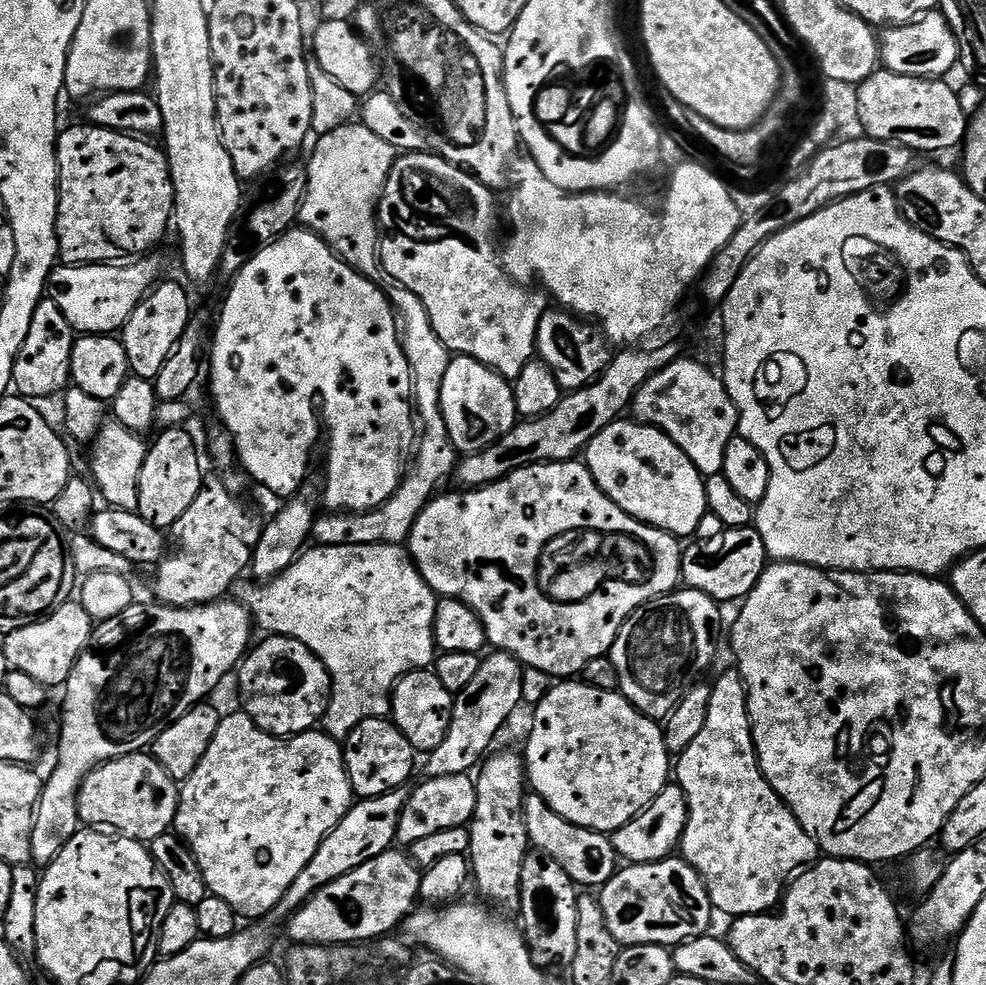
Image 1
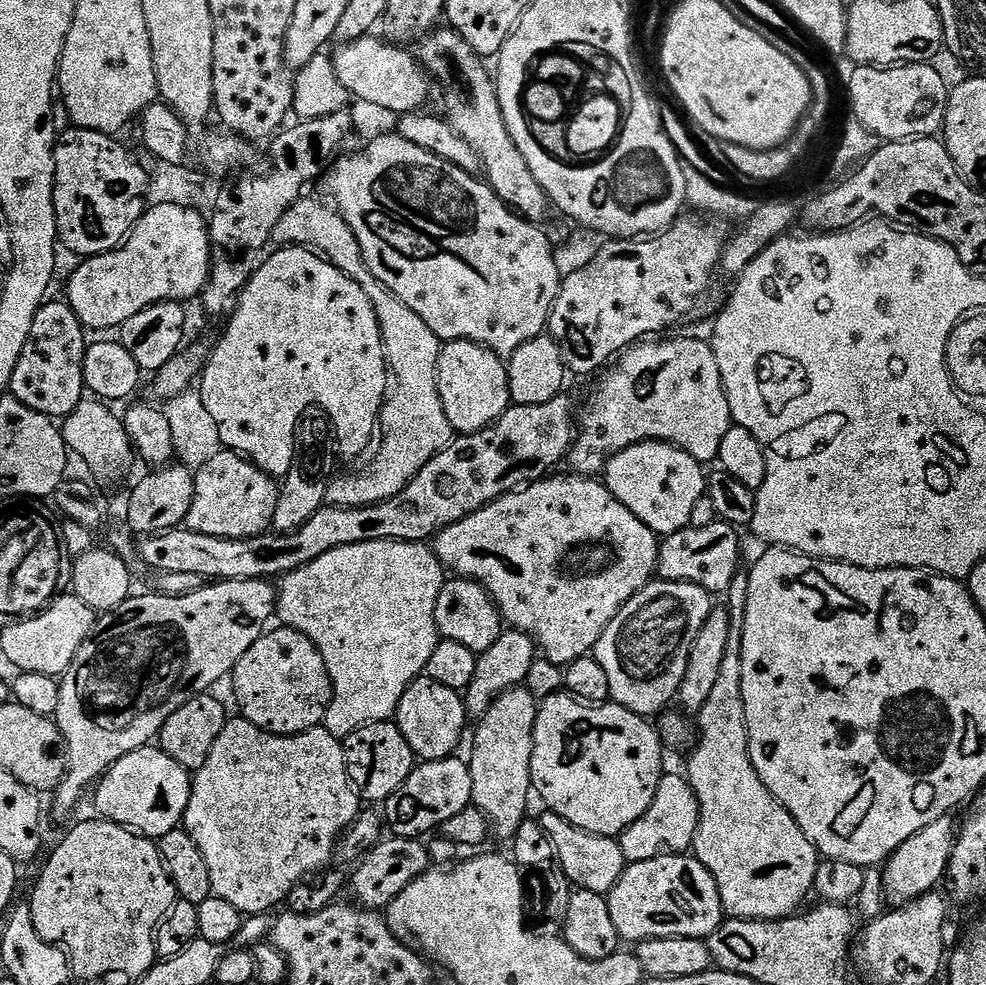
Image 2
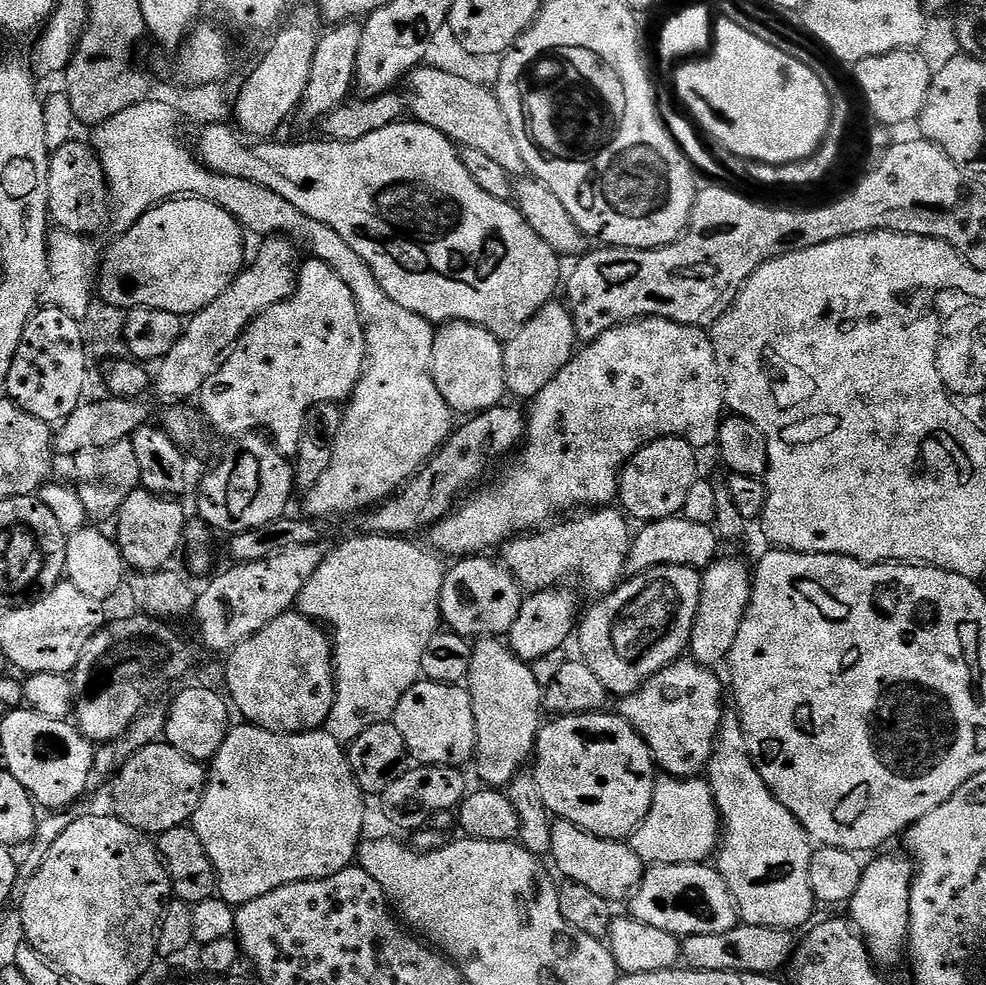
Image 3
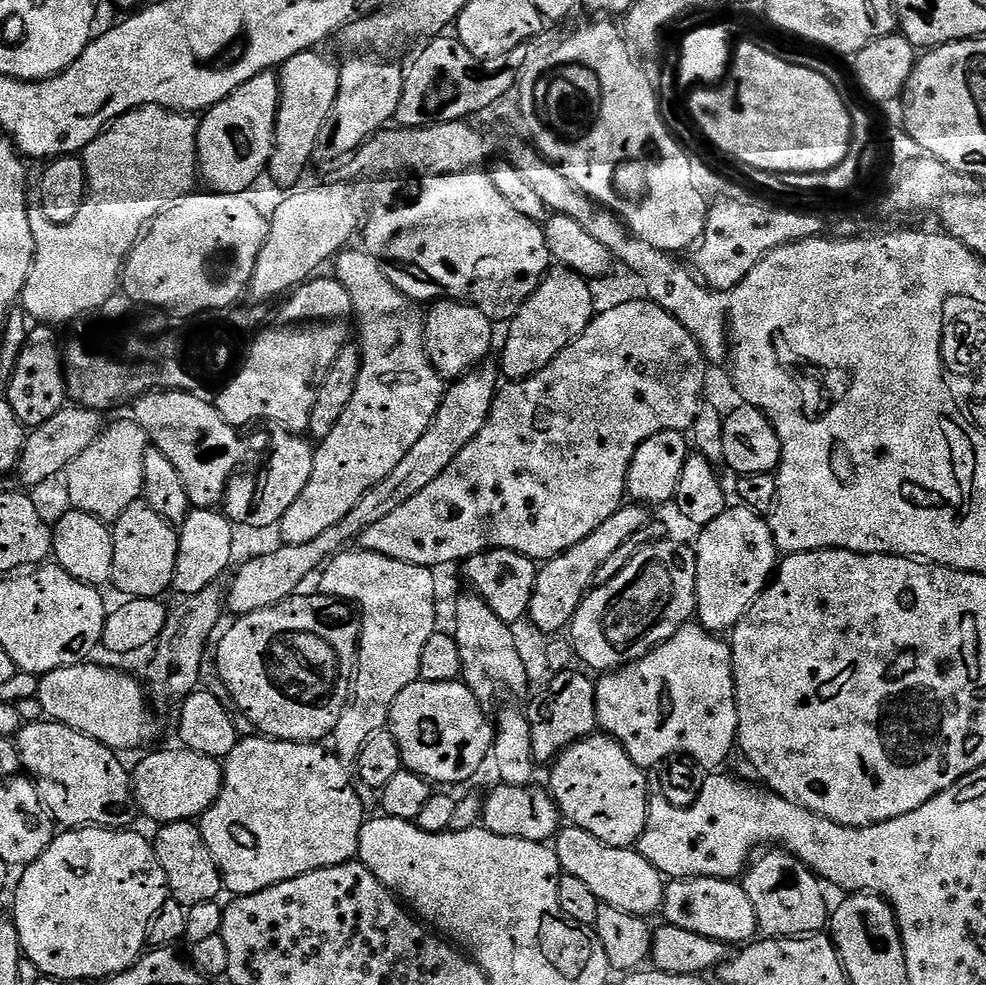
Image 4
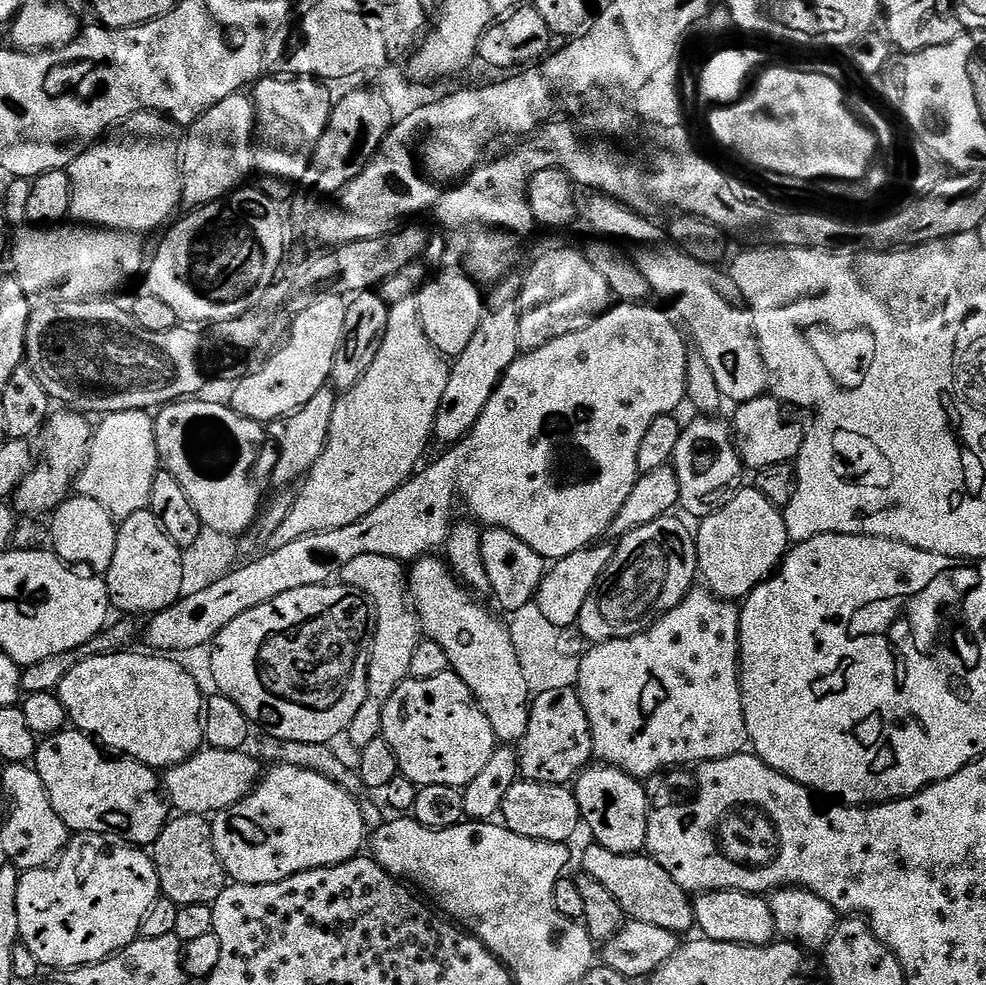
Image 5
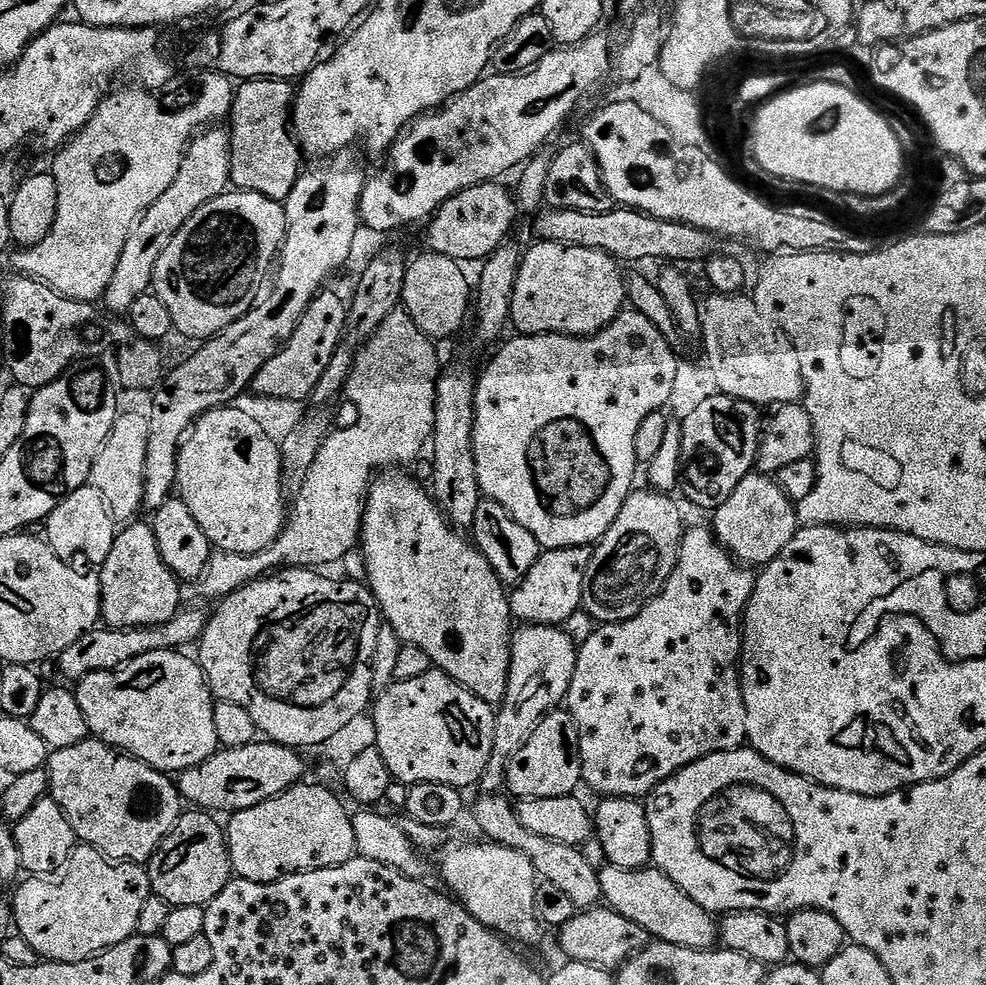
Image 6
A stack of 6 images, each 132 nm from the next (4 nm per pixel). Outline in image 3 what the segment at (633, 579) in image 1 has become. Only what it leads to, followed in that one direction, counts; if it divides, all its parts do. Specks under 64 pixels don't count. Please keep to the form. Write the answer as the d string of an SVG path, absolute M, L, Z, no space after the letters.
M616 506L584 510L539 530L512 537L503 545L502 563L521 589L529 593L555 588L568 582L571 576L577 576L595 594L607 594L625 579L624 567L634 535L628 524L629 517Z

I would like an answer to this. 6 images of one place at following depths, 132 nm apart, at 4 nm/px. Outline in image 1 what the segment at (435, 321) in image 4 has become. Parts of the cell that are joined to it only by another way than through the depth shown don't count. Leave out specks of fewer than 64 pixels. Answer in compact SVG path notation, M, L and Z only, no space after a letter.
M453 355L451 362L446 366L446 378L442 378L440 409L446 422L446 430L450 434L450 442L460 454L481 452L494 446L518 423L512 384L482 362L469 356Z

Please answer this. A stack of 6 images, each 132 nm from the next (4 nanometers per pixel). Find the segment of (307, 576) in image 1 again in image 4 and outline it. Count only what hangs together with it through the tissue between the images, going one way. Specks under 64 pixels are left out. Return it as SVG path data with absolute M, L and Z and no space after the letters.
M344 550L333 556L318 579L323 595L351 602L360 615L360 650L352 695L330 737L336 757L352 766L369 736L388 728L394 698L420 679L422 649L438 631L438 624L436 580L432 577L431 567L363 550L350 551Z

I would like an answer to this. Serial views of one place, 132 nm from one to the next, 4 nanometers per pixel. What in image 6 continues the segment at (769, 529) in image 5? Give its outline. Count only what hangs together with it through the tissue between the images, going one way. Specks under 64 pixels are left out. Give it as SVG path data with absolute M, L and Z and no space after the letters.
M749 474L742 478L742 482L738 482L738 490L734 490L734 494L730 494L730 498L726 498L726 502L722 502L722 506L715 509L713 516L716 517L710 521L710 527L716 533L717 540L737 561L748 566L763 566L771 562L795 538L798 531L796 504L786 498L786 494L778 487L773 477L763 474Z

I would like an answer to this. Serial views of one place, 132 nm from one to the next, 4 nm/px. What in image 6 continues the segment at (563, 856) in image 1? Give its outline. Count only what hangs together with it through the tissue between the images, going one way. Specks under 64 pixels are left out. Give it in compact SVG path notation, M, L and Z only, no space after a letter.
M604 866L599 869L600 895L603 903L613 908L622 918L638 922L649 937L662 944L673 944L683 948L711 949L718 940L718 920L707 912L694 898L690 898L675 882L655 866L646 868L614 868Z

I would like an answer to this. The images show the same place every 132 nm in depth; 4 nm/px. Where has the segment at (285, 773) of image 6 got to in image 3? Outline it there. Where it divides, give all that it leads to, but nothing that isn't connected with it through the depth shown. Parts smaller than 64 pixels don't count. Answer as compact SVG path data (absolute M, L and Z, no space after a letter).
M161 742L138 750L138 754L134 754L134 758L126 761L123 768L116 773L114 783L116 785L112 788L112 804L116 807L113 808L115 815L125 820L131 828L136 828L142 833L159 834L166 830L185 827L191 821L202 802L206 768L201 761L186 758L186 754L174 750L174 746Z

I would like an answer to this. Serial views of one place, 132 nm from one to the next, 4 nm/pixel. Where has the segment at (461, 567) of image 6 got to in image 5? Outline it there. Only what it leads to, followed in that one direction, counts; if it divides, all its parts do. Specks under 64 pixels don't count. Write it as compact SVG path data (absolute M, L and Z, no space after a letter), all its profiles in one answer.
M429 554L415 561L406 576L406 591L423 635L442 646L442 650L446 652L449 669L455 672L458 678L462 678L462 682L466 682L482 714L486 714L497 741L504 746L519 745L524 739L528 725L530 693L514 652L508 625L503 619L500 621L490 609L483 608L480 605L483 603L453 576L447 563L443 559L435 560L436 558L435 555Z

